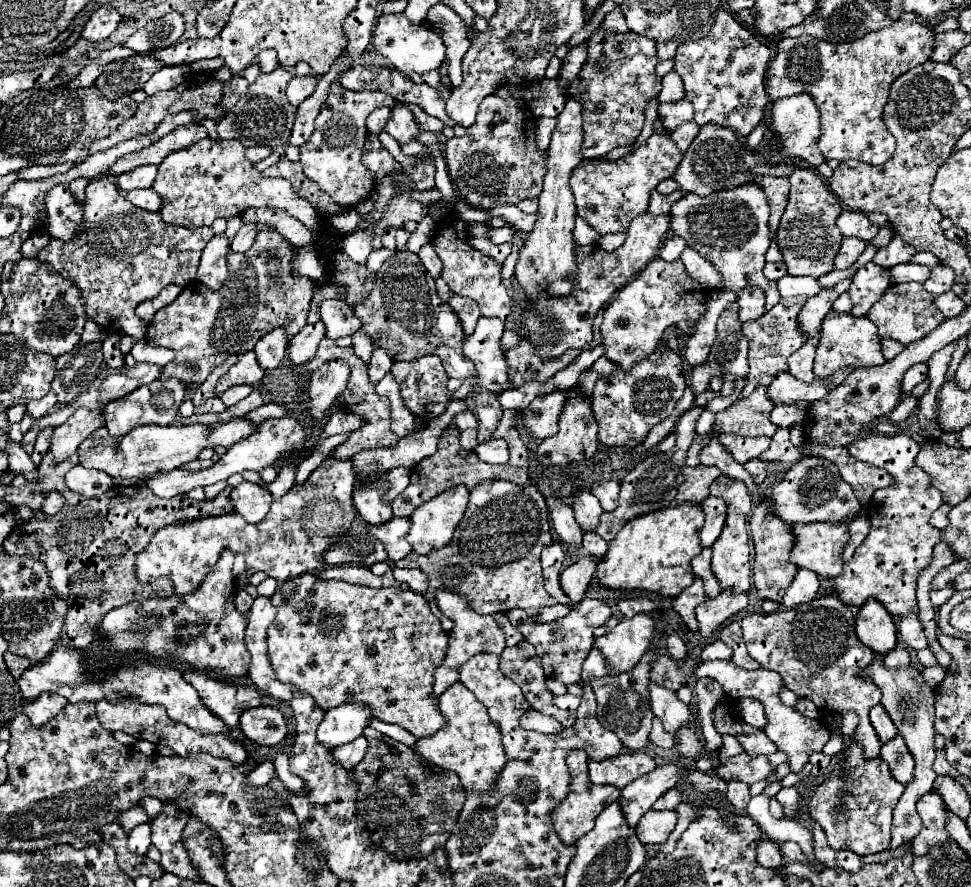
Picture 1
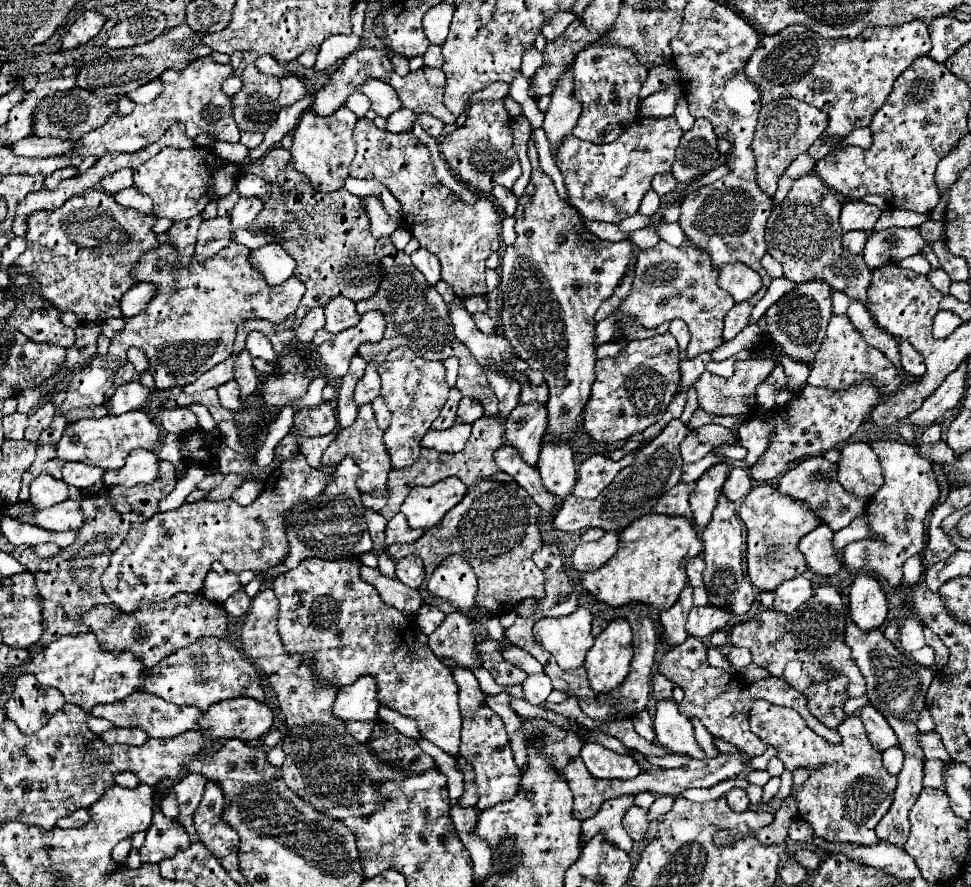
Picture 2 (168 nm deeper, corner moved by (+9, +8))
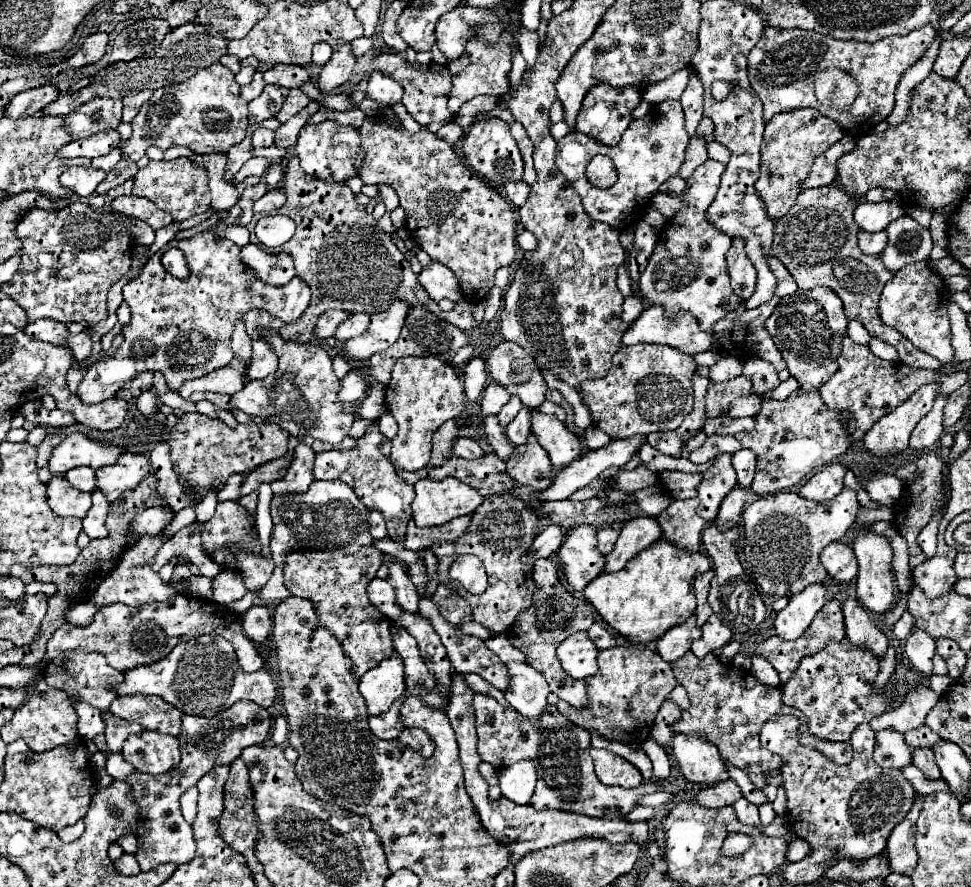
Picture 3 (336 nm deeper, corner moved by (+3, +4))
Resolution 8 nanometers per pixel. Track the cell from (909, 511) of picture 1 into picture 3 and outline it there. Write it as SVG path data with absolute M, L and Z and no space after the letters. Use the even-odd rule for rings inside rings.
M923 454L919 460L907 462L895 470L895 476L903 482L903 494L901 500L893 506L895 510L895 526L899 534L907 540L909 544L909 568L913 570L917 564L925 562L925 554L921 546L917 544L917 536L925 524L933 518L933 512L945 504L945 484L943 484L943 460L937 454Z

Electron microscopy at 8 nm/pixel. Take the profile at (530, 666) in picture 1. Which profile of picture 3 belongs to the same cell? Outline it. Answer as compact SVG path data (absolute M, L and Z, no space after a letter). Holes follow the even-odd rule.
M421 598L419 602L419 612L431 620L431 626L435 628L435 632L439 634L443 646L447 648L447 656L455 668L455 672L475 672L479 674L481 678L485 678L489 684L493 684L495 688L499 690L505 690L509 686L509 672L507 672L507 666L499 660L499 656L495 652L491 652L485 642L481 638L475 638L475 636L461 636L455 626L451 626L439 612L437 612L437 606L429 600L429 598Z

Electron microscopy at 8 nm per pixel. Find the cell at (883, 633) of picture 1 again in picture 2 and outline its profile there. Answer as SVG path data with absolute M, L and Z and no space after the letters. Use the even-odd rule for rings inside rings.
M857 576L849 590L849 608L853 622L861 630L873 630L885 622L887 598L873 576Z

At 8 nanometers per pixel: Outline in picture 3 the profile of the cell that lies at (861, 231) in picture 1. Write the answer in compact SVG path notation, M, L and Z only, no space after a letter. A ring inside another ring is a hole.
M891 200L891 202L879 202L879 204L869 204L863 202L855 208L853 220L859 226L859 230L865 232L881 232L885 230L893 220L897 220L899 216L905 214L905 208Z

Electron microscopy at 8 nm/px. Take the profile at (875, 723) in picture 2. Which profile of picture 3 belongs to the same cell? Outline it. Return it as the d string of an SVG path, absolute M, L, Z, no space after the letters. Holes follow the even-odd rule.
M893 728L875 732L875 762L883 768L903 768L911 762L911 748L905 736Z

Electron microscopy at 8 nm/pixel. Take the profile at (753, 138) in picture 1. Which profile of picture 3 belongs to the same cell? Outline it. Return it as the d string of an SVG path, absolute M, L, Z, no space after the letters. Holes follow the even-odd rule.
M711 142L707 146L707 152L709 152L709 158L713 158L713 160L717 160L721 164L729 162L729 150L723 144L719 144L719 142Z

